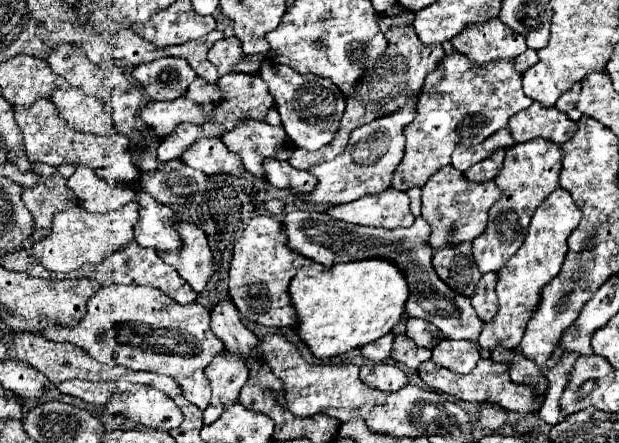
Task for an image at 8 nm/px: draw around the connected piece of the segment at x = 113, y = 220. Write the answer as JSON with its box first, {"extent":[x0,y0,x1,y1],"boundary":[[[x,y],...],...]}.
{"extent":[33,202,137,272],"boundary":[[[129,202],[113,212],[105,214],[93,214],[79,206],[55,214],[51,234],[43,240],[33,244],[33,256],[39,258],[39,262],[51,270],[51,272],[73,272],[79,270],[83,264],[95,264],[107,256],[109,250],[123,248],[133,240],[133,226],[137,220],[137,202]]]}

